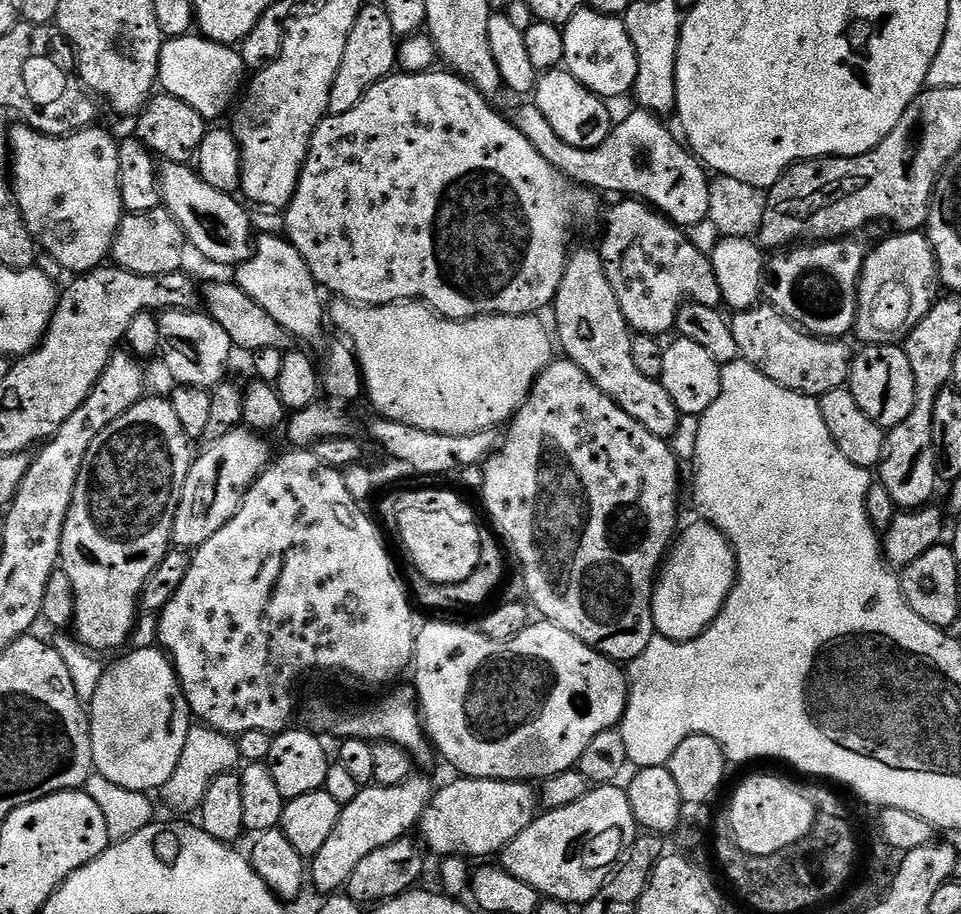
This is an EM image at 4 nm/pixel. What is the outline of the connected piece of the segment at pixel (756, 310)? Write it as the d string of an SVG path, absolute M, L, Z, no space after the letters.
M757 306L737 312L730 323L734 342L738 342L743 360L766 374L766 378L778 382L778 386L801 392L803 396L819 398L830 390L847 385L848 375L852 373L854 348L844 344L848 342L843 339L825 340L823 336L811 336L771 306Z

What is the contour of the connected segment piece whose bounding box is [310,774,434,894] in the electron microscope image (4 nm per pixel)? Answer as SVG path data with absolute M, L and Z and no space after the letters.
M413 774L408 781L398 786L361 787L358 798L354 802L343 805L340 817L334 826L334 834L326 838L322 850L310 860L310 880L324 891L324 894L336 894L347 885L348 879L358 870L358 862L366 858L366 854L379 850L382 846L390 846L390 842L403 840L408 832L419 825L424 812L428 809L434 795L434 784L424 776Z

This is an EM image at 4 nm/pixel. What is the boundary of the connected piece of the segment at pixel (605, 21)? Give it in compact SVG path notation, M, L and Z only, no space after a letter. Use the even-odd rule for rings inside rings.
M591 6L579 8L568 23L563 25L564 62L563 67L574 78L582 82L605 101L613 102L619 96L633 91L638 78L638 58L634 42L626 30L623 19L618 16L607 16Z

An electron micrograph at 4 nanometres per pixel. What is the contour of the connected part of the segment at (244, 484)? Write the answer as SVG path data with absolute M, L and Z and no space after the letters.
M238 427L230 434L211 441L208 449L193 459L172 531L172 542L177 549L199 548L214 538L214 534L218 534L218 530L234 518L234 514L238 514L244 495L252 489L252 483L270 463L268 444L260 436L263 435L259 431Z

